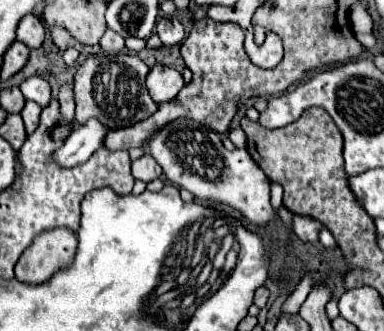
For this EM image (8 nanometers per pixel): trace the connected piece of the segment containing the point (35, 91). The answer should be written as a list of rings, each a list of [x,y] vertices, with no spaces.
[[[29,77],[21,83],[21,93],[25,95],[25,99],[35,101],[41,107],[47,107],[51,101],[51,87],[45,79],[41,77]]]

